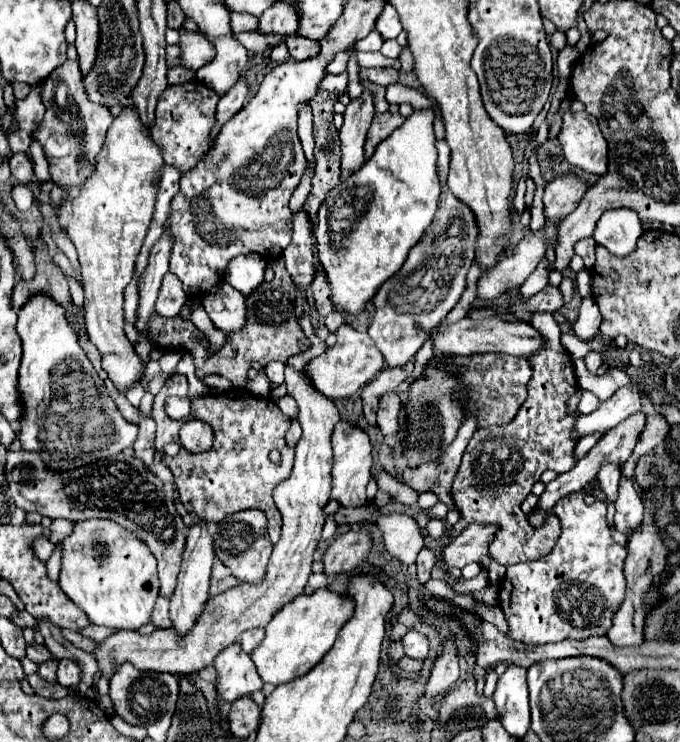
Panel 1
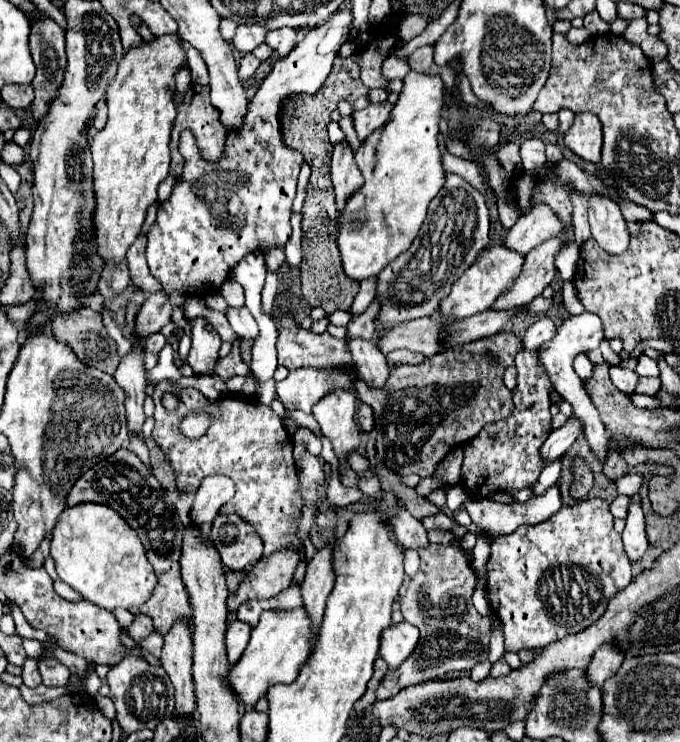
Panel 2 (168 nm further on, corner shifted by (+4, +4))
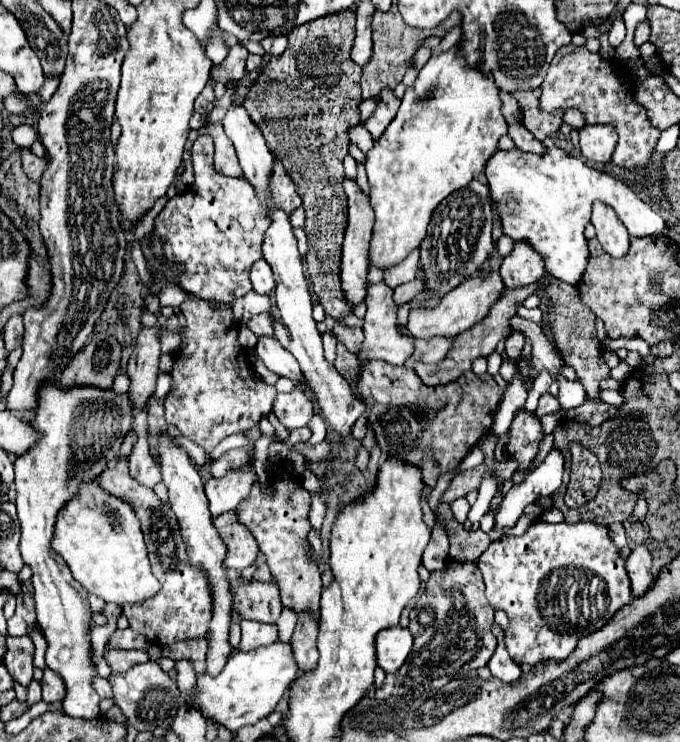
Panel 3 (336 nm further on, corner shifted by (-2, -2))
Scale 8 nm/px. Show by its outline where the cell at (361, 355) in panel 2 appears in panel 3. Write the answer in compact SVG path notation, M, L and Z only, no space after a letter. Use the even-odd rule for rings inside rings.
M336 324L332 328L334 336L338 338L338 342L346 344L346 348L350 352L358 352L362 348L362 340L364 340L364 334L362 334L362 326L354 326L354 328L348 328L348 326L342 326L342 324Z

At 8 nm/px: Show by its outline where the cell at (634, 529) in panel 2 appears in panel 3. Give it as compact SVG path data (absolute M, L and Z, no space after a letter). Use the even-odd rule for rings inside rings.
M638 544L632 550L630 558L626 560L626 570L628 570L630 586L632 586L632 596L644 594L652 586L654 578L650 574L650 566L652 566L652 554L650 554L650 550L644 544Z

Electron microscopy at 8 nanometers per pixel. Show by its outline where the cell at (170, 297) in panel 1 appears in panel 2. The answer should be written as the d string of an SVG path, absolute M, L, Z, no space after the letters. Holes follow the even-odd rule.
M164 290L148 294L136 318L136 332L144 338L152 332L160 332L170 322L170 316L172 304L168 302L168 294Z

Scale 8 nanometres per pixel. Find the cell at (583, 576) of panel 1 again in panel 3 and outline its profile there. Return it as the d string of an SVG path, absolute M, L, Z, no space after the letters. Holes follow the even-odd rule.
M536 520L522 536L492 542L476 564L484 576L486 598L496 610L504 610L510 618L504 644L516 664L526 662L534 666L544 660L564 660L580 638L600 630L622 606L632 602L626 560L620 558L608 528L592 522L548 524Z

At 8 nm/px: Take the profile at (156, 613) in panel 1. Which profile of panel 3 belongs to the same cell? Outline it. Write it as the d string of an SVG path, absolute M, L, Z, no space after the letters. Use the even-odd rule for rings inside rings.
M126 628L126 630L116 630L116 632L108 638L106 648L120 648L120 650L140 648L140 650L148 650L148 640L146 640L142 634L138 634L138 632L134 632L134 630Z

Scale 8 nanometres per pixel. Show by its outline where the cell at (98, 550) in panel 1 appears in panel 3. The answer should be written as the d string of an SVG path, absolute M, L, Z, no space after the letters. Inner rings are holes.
M82 482L76 498L56 516L52 550L70 566L72 576L94 596L118 606L144 602L160 590L160 582L150 570L140 520L128 502L100 490L98 482Z

